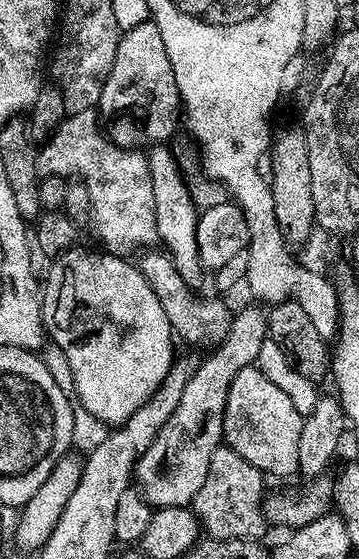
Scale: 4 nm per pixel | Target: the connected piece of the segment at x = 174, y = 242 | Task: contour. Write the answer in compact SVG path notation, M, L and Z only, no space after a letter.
M165 144L152 145L146 157L150 168L150 178L153 179L154 216L157 222L158 241L165 244L164 249L185 284L192 290L199 290L207 277L200 262L196 240L199 211L192 201L170 147Z

